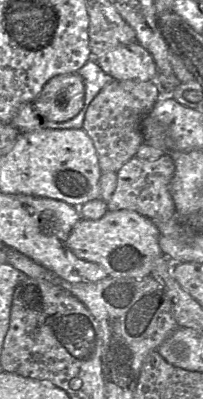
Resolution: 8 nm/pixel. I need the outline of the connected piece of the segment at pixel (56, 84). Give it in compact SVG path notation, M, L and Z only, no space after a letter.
M78 73L54 76L34 100L41 115L53 122L73 119L82 110L84 102L84 81Z

